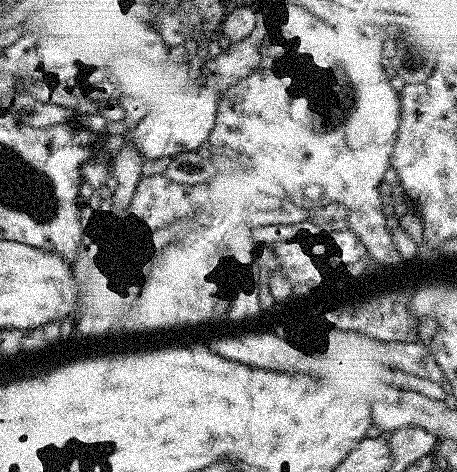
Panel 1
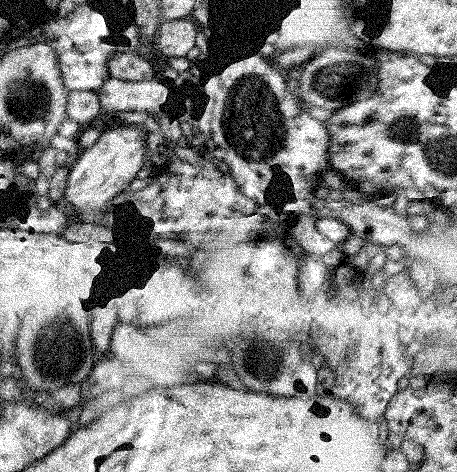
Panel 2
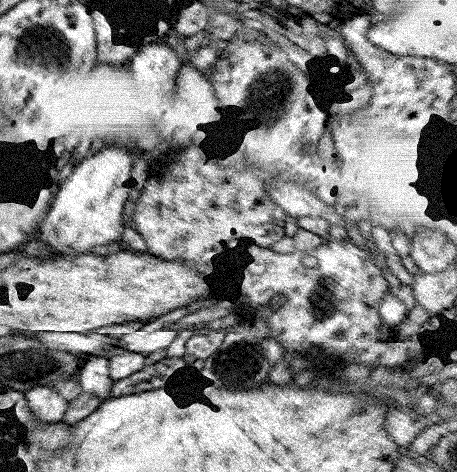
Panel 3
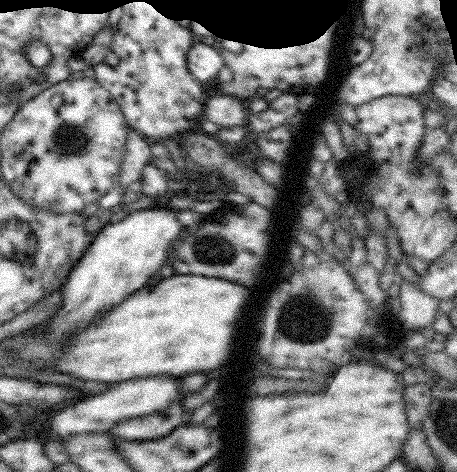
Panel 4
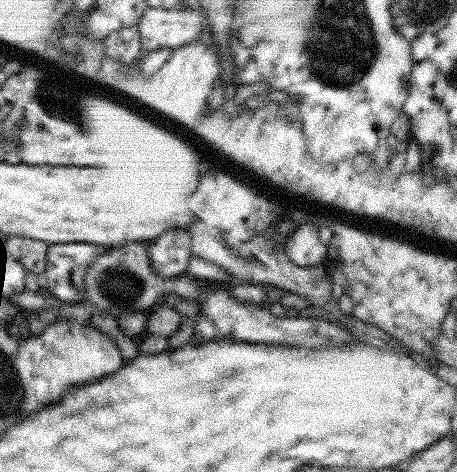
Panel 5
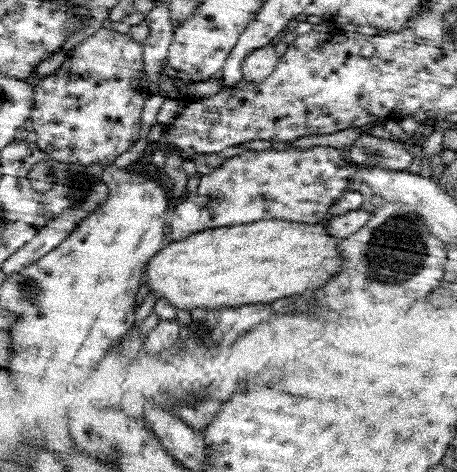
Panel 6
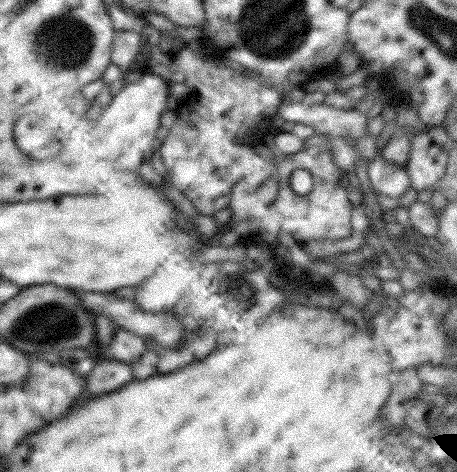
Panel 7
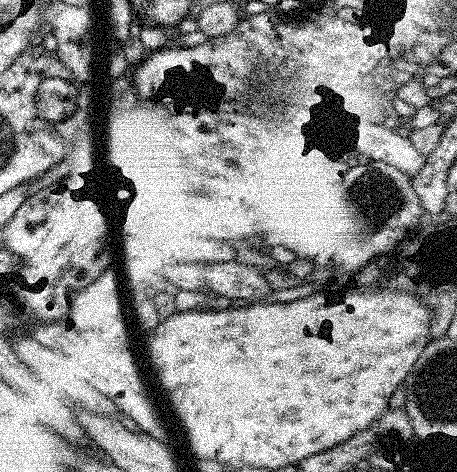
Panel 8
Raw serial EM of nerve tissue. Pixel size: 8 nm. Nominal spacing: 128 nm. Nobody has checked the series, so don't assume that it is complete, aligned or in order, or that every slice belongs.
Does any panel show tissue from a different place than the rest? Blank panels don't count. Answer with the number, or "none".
none

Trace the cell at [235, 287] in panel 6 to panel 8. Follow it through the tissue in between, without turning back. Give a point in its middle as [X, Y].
[136, 230]

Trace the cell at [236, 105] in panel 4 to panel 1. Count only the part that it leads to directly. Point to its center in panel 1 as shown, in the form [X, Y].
[238, 24]

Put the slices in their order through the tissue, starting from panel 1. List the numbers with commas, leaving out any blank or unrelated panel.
1, 5, 2, 7, 3, 4, 8, 6

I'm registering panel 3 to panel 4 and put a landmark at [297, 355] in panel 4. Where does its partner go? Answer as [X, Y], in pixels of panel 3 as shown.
[319, 326]

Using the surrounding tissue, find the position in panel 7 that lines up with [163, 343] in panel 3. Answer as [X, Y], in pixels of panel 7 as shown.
[164, 305]

